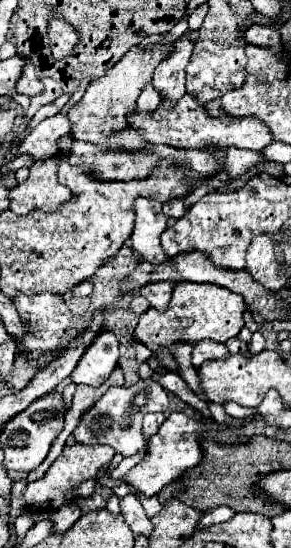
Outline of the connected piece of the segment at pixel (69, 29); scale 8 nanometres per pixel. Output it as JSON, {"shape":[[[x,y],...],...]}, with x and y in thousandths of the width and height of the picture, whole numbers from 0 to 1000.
{"shape":[[[168,29],[162,66],[175,77],[175,95],[196,109],[216,109],[216,102],[237,102],[244,91],[271,80],[271,62],[244,44],[223,36],[203,36],[196,29]]]}

